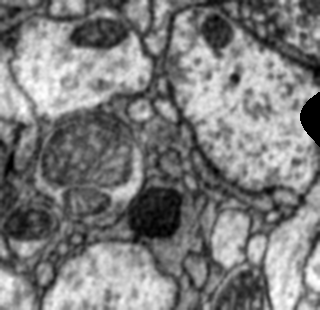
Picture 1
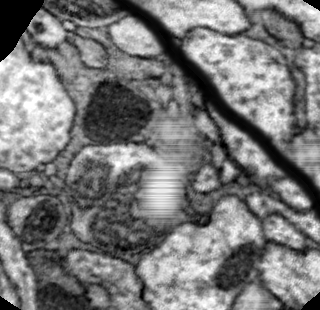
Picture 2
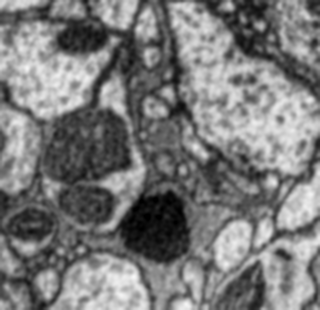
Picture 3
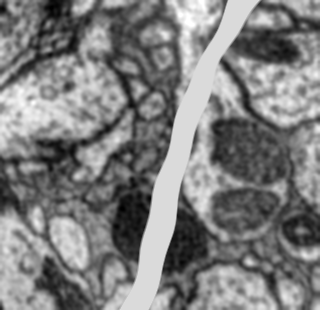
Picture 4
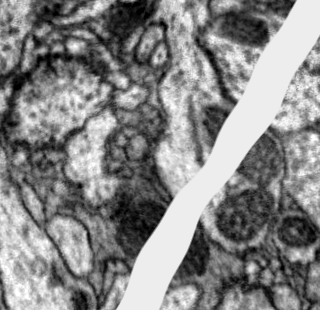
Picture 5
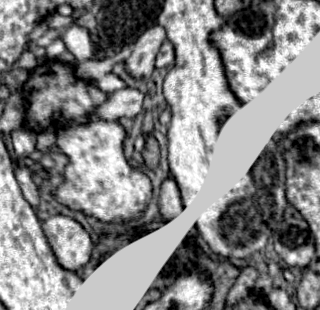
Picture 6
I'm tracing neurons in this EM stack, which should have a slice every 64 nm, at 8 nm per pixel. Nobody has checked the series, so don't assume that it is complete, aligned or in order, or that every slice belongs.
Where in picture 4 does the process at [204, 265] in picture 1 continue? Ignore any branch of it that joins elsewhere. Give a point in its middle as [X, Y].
[114, 271]

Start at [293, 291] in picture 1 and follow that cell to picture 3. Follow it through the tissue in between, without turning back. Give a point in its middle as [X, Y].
[301, 208]

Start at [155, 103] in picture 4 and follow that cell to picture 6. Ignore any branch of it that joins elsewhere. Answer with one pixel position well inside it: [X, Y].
[124, 103]

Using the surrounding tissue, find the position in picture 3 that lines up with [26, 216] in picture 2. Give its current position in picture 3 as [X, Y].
[27, 240]

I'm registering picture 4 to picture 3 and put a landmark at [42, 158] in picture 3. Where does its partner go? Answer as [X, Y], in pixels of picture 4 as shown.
[290, 163]

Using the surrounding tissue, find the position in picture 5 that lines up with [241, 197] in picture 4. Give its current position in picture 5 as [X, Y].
[241, 199]

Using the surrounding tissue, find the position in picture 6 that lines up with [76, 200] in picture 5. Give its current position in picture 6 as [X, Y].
[84, 203]

